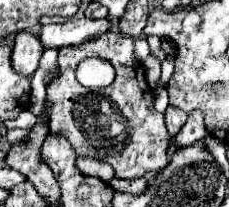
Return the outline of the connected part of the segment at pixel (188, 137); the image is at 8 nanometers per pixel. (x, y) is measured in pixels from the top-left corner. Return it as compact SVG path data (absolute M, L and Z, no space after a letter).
M193 110L193 112L189 114L185 126L181 128L181 132L173 138L173 142L175 142L177 146L189 146L189 144L205 138L207 134L209 134L209 132L207 132L207 128L205 128L205 122L203 122L201 112Z

